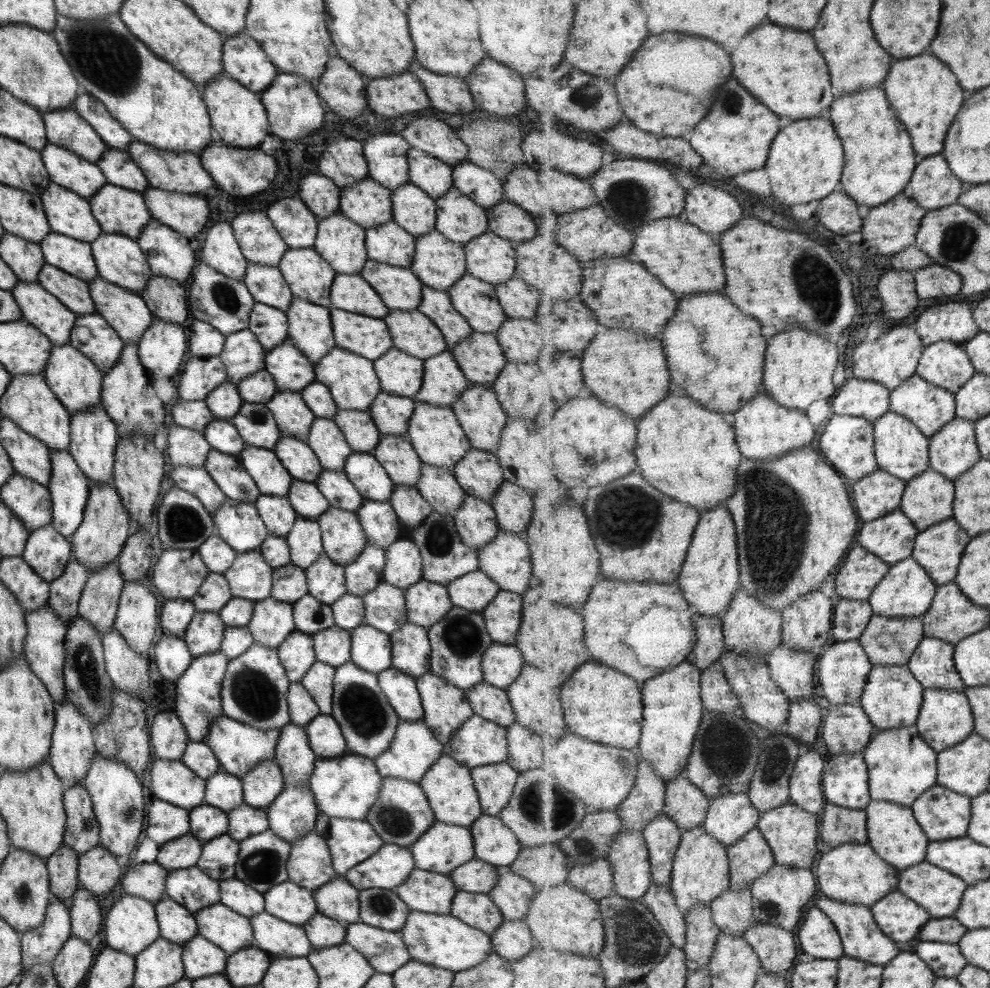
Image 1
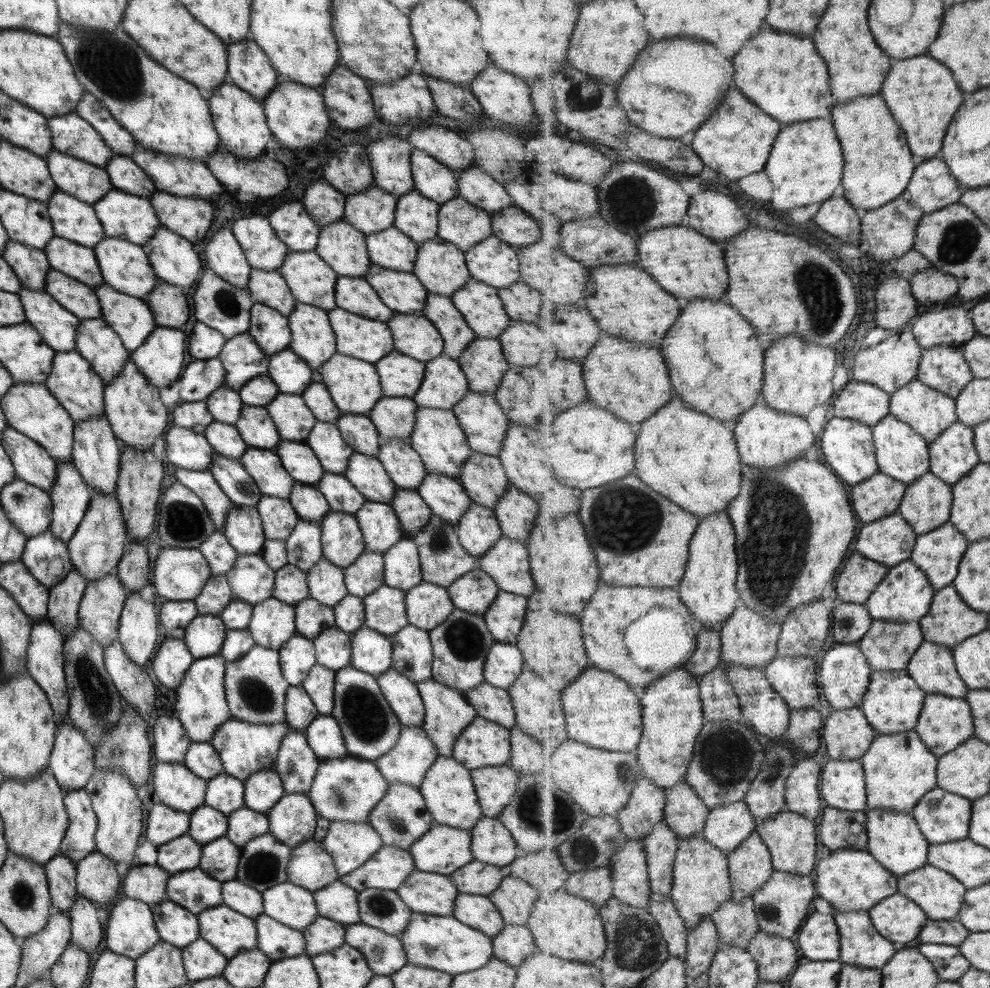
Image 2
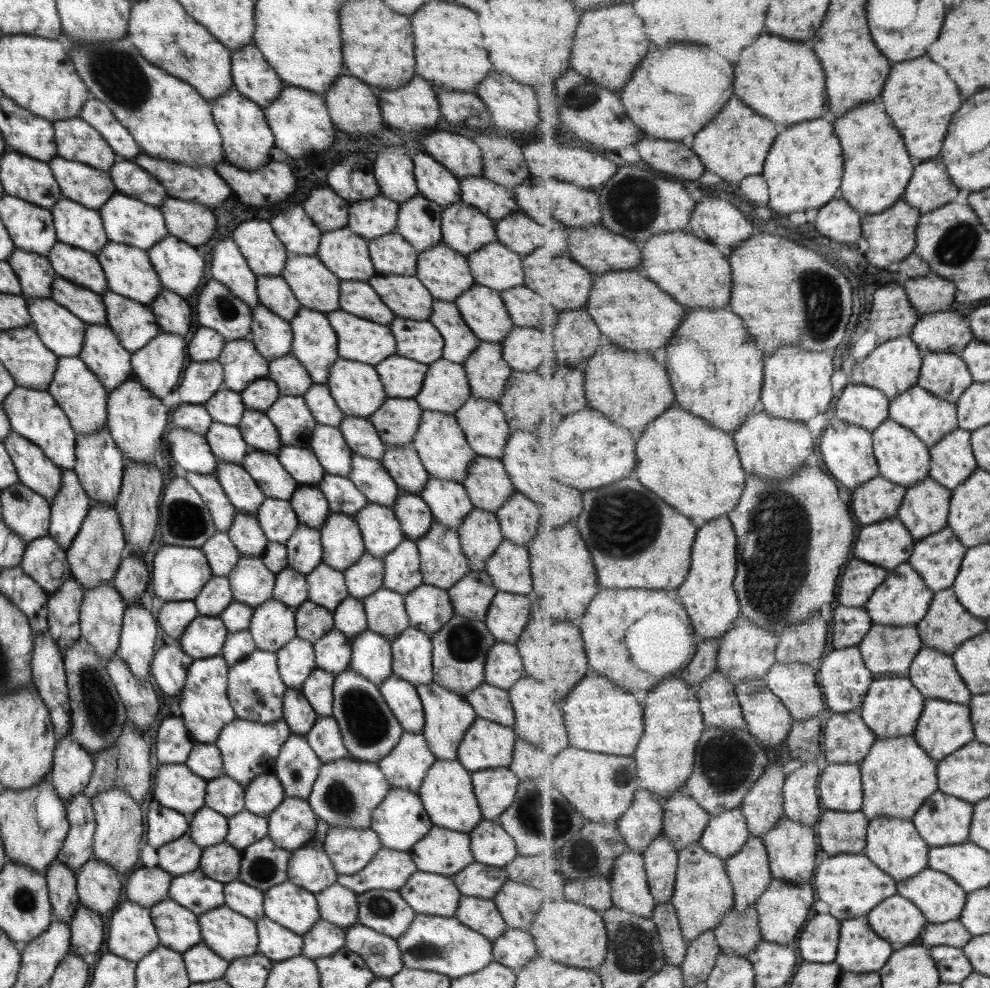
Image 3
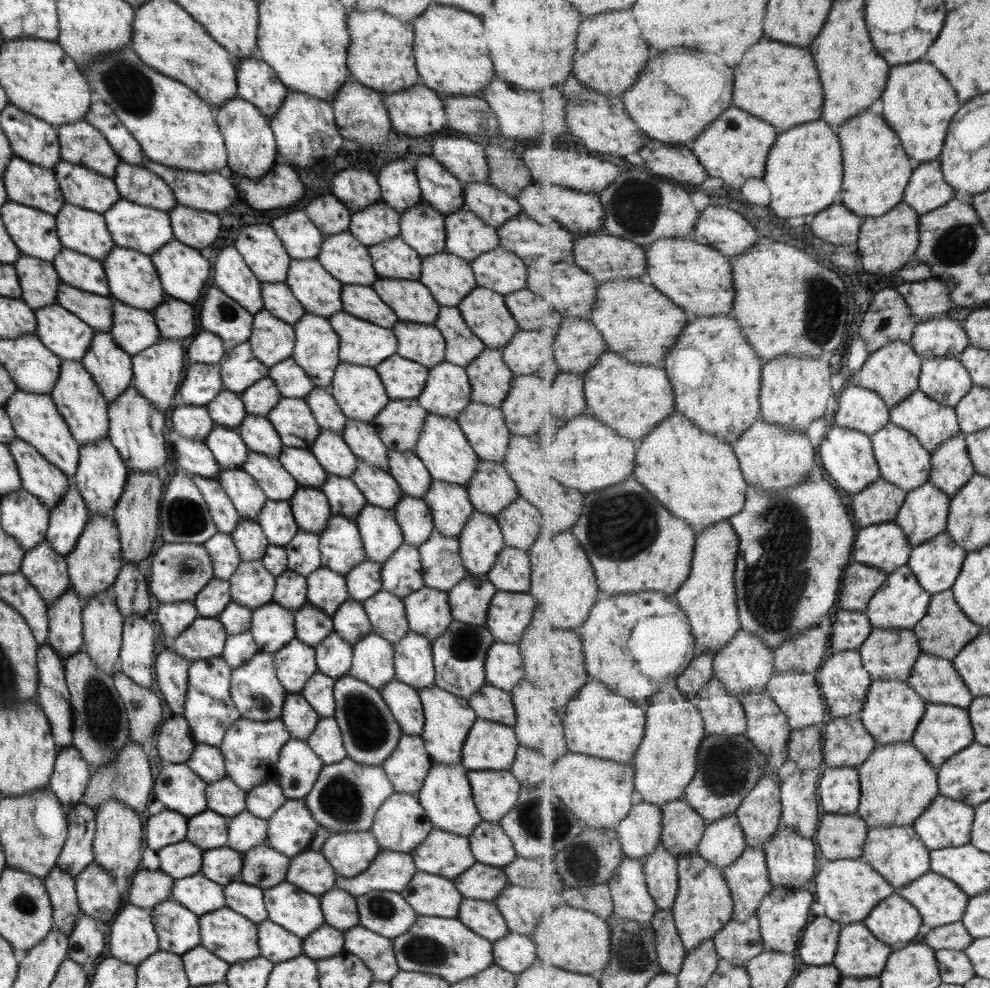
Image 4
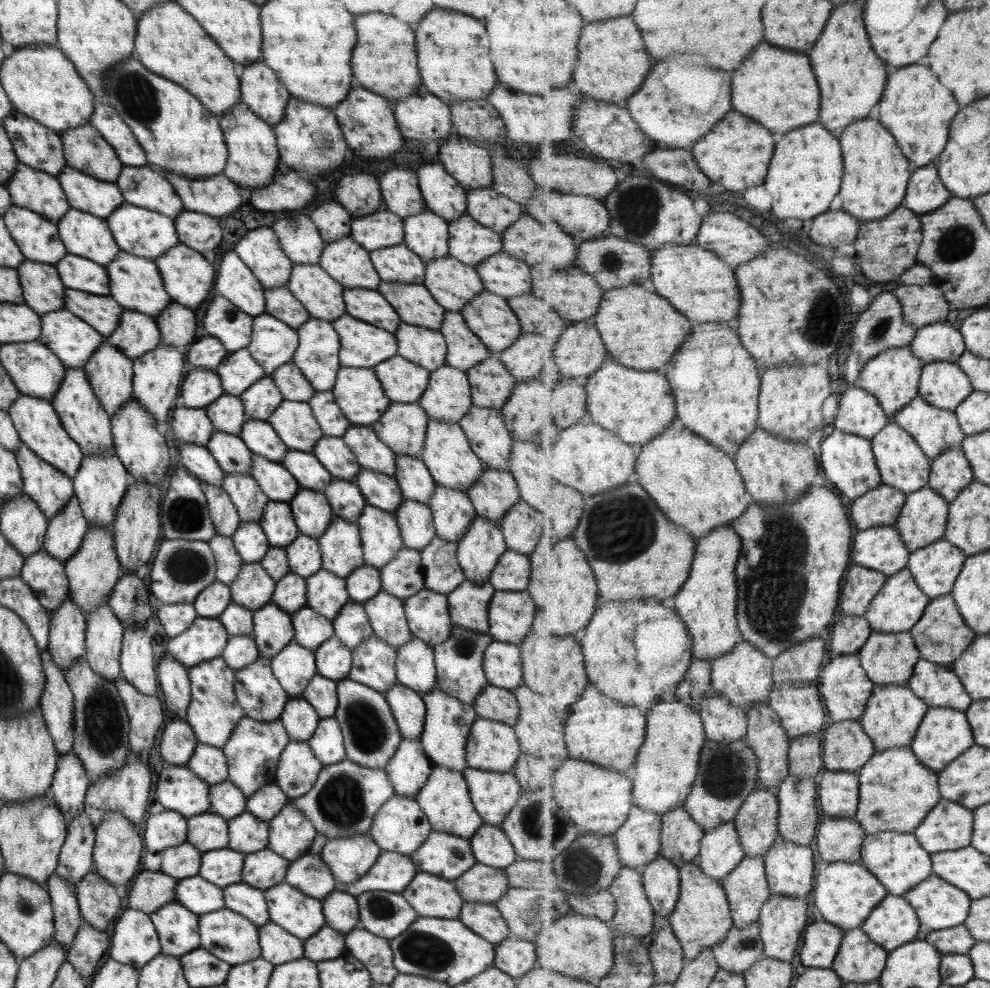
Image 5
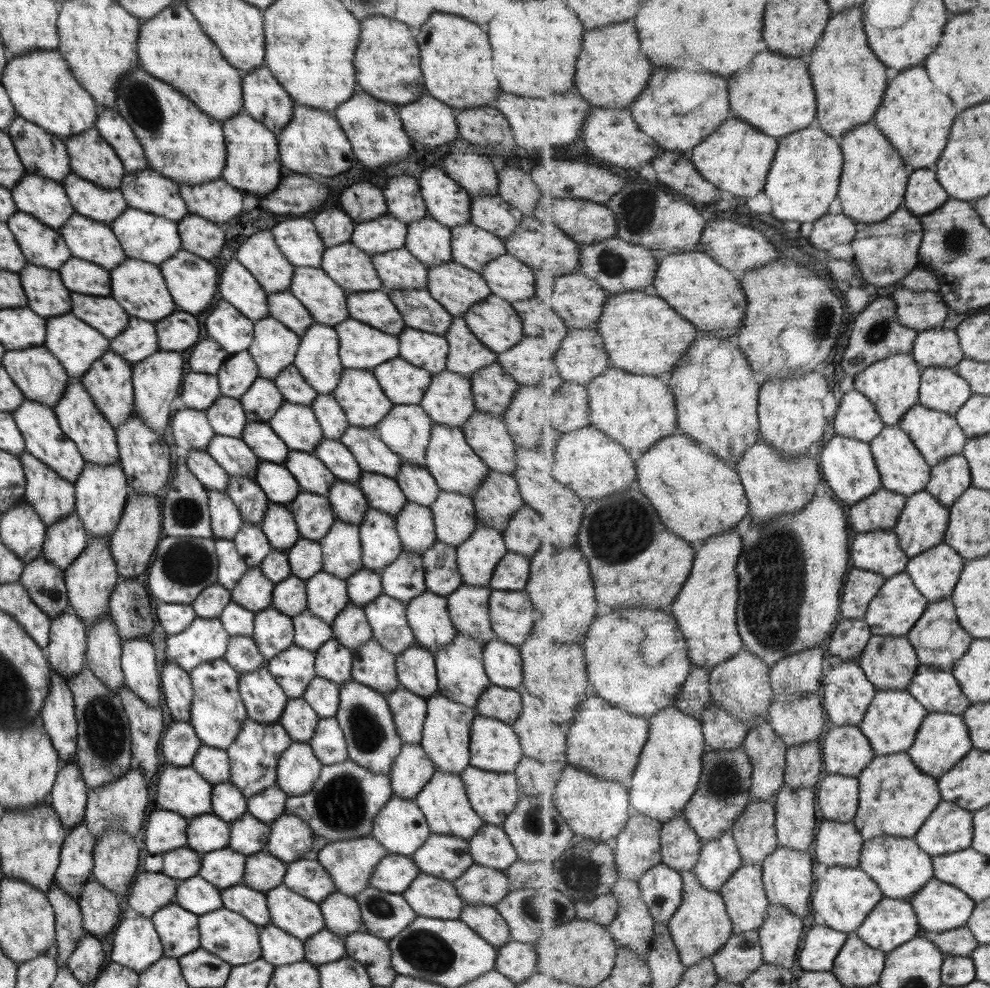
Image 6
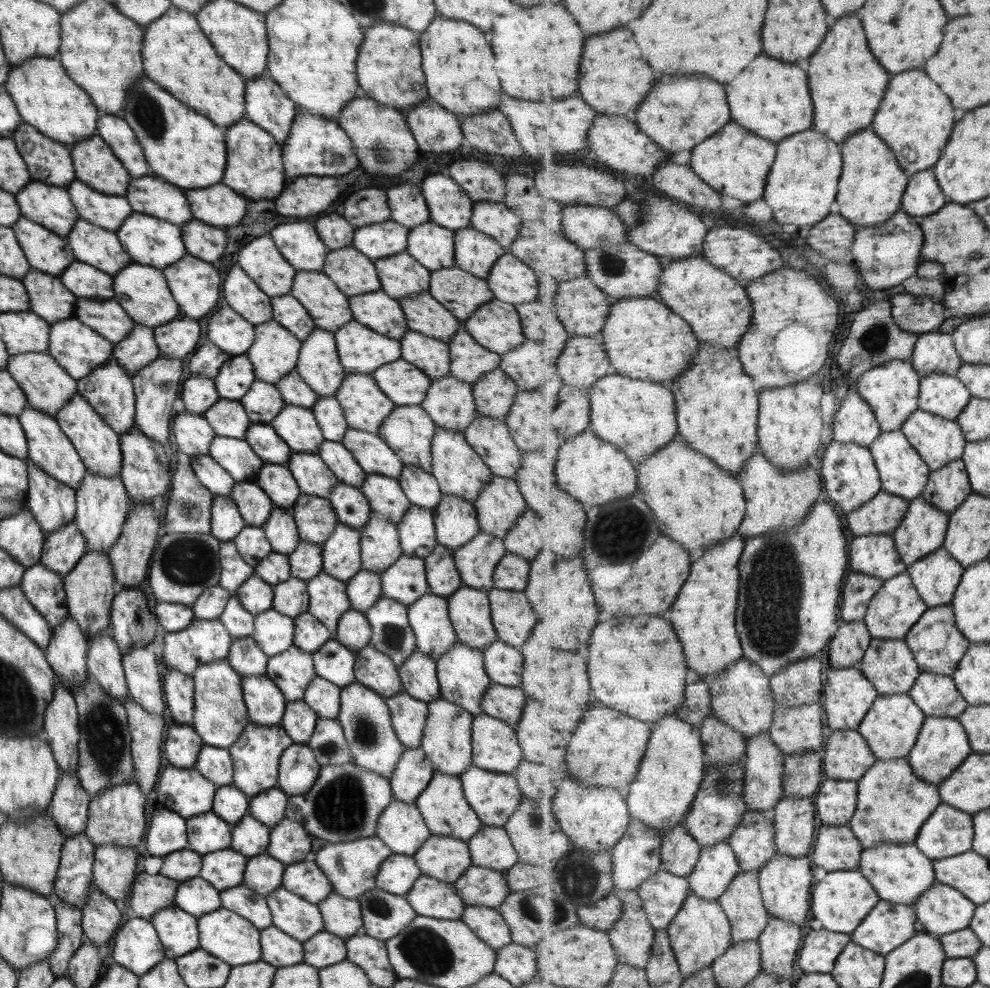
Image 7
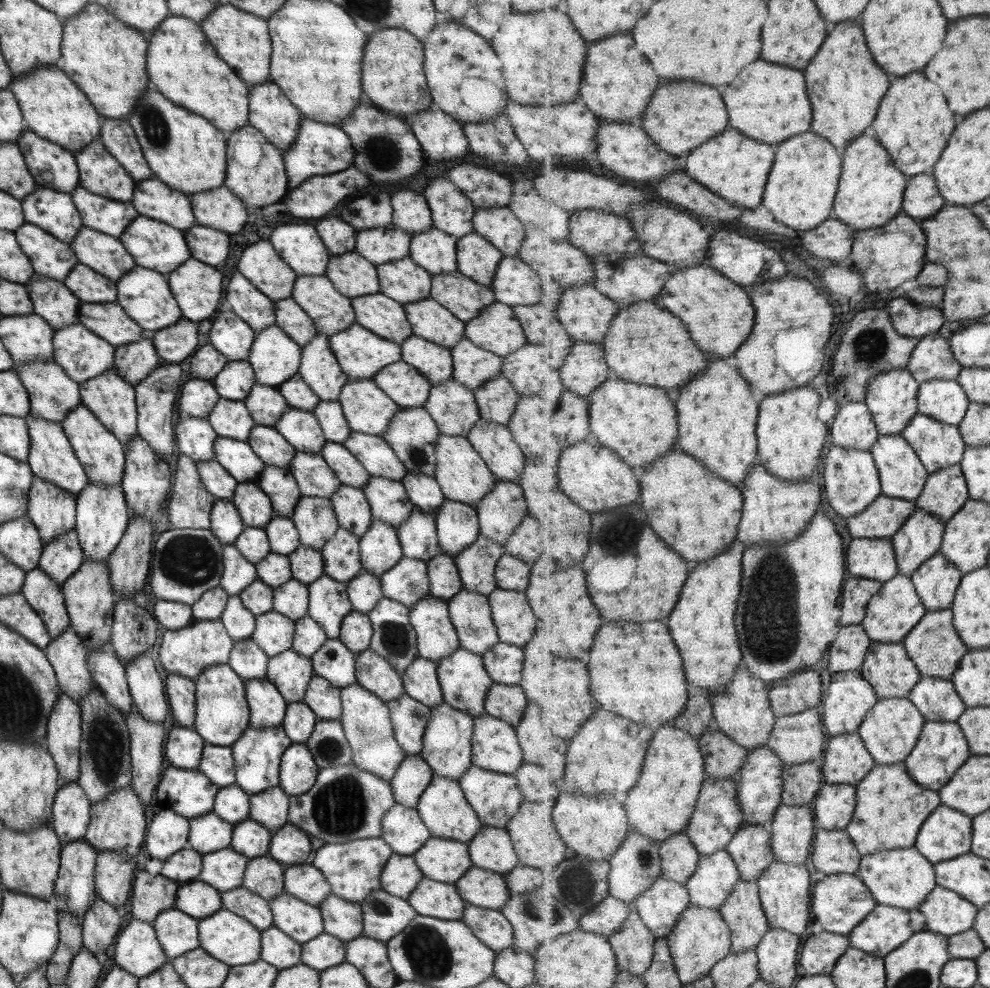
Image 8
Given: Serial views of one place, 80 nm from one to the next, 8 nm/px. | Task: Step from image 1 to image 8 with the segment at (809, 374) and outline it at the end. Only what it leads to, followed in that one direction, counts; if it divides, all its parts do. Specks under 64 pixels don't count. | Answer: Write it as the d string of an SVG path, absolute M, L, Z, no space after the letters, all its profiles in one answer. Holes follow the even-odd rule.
M802 386L799 390L788 390L781 394L767 396L760 401L757 437L759 463L771 474L791 482L811 479L819 468L823 448L827 444L830 428L819 420L817 410L821 396L812 386Z

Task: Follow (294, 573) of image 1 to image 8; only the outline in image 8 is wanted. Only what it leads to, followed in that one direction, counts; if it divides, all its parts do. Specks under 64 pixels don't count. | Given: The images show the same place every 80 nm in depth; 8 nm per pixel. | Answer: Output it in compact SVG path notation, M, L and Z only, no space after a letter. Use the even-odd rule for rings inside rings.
M290 579L285 584L272 588L272 611L296 621L306 615L308 588Z

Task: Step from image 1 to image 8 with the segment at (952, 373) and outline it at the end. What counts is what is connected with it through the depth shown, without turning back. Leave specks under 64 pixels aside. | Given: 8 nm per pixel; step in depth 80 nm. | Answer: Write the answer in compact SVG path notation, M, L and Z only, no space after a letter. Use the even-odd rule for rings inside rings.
M929 380L920 385L918 394L921 414L953 426L960 426L964 421L971 401L956 380Z

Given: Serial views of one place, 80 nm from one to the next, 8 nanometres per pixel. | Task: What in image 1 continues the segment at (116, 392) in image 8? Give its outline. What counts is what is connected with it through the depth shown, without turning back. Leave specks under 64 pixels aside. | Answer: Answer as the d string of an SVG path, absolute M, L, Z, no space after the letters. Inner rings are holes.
M97 313L76 317L69 340L70 346L84 354L102 376L117 364L124 347L117 334Z

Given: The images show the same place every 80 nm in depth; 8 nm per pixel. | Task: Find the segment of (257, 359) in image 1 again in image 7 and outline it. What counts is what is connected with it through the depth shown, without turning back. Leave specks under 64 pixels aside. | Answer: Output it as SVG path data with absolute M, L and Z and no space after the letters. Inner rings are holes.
M245 354L230 357L212 380L219 397L238 401L255 381L253 368Z

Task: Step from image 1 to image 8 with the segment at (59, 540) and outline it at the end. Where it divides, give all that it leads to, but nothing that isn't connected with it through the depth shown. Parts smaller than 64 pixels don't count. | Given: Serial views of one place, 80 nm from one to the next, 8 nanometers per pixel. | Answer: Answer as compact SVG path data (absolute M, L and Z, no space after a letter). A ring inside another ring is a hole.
M34 568L25 573L20 593L44 624L50 640L69 627L60 585L51 581L43 570Z

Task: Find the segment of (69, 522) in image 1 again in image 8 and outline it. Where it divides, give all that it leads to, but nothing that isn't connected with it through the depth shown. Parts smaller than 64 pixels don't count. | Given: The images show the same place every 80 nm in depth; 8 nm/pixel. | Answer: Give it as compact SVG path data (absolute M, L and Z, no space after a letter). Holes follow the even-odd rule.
M71 530L42 545L38 569L43 570L51 581L61 585L75 573L83 561L76 532Z

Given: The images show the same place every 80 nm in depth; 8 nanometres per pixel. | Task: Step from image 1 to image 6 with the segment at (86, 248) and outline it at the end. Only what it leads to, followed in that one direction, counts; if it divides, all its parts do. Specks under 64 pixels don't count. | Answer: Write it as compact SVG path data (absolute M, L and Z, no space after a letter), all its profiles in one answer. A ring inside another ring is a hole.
M71 257L58 270L61 284L69 293L81 294L89 297L109 297L109 271L100 266Z

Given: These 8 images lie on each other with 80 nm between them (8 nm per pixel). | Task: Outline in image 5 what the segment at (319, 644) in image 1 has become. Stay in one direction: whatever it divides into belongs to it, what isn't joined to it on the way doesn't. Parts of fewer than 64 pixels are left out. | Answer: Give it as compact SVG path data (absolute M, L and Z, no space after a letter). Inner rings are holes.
M333 635L314 650L313 656L316 674L332 681L348 678L352 663L351 649Z

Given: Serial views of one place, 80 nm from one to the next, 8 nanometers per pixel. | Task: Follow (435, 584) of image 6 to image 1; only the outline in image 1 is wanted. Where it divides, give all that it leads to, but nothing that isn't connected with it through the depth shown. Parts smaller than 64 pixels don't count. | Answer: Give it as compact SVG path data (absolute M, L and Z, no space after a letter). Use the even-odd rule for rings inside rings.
M432 510L417 528L405 534L418 548L421 559L421 579L427 582L437 583L446 587L463 574L478 570L476 551L471 550L460 541L454 527L454 520L450 516L437 514Z

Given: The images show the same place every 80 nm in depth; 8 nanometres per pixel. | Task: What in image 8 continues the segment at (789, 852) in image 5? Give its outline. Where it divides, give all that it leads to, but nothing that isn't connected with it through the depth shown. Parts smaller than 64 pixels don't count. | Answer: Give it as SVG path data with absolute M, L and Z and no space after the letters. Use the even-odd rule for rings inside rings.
M773 861L760 876L760 897L771 928L782 928L801 936L809 923L811 914L811 876L804 864L787 864Z

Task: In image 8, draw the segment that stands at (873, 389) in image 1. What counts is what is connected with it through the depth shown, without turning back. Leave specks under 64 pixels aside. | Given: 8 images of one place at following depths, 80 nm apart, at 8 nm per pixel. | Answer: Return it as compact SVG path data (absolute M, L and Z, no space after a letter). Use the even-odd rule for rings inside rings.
M843 399L830 427L832 444L870 451L880 438L873 413L866 402Z

